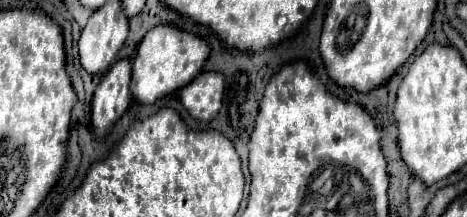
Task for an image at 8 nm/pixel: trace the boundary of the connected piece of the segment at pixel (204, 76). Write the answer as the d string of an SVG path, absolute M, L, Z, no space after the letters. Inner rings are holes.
M202 72L186 88L180 90L180 102L194 120L210 122L222 106L222 94L222 76L216 72Z

